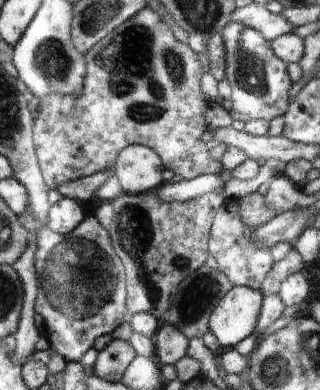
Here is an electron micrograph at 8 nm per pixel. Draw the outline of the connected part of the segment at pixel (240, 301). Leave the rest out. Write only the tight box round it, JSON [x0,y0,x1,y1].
[208,286,261,347]

